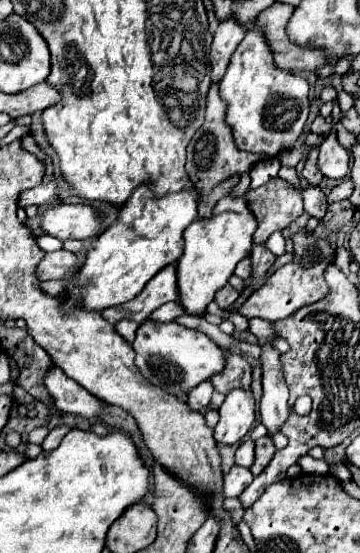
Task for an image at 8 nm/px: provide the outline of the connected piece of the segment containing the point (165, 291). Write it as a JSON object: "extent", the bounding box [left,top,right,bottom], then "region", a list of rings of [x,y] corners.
{"extent":[102,265,178,325],"region":[[[170,265],[170,267],[164,267],[158,275],[154,275],[154,279],[150,279],[150,283],[138,293],[138,297],[134,297],[130,303],[102,311],[102,317],[112,325],[116,325],[122,319],[142,323],[154,309],[174,299],[178,299],[176,267]]]}

